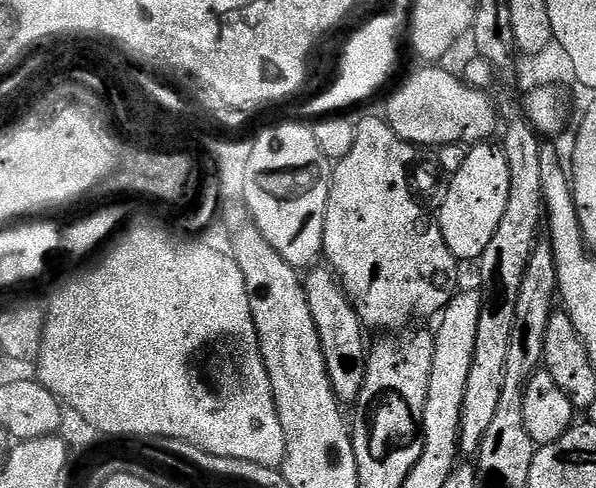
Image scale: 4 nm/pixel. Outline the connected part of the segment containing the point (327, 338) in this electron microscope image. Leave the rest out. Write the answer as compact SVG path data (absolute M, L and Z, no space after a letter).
M329 268L313 270L309 271L310 275L305 275L304 285L312 320L316 320L316 332L320 336L320 348L324 352L328 380L343 403L354 404L357 403L358 393L364 387L368 353L368 343L366 344L365 338L367 335L364 333L356 308L350 303L350 298L342 289L334 271Z

